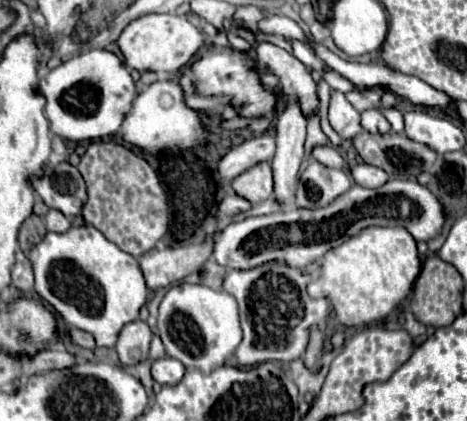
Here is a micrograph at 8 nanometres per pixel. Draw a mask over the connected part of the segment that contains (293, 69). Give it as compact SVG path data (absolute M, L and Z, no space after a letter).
M260 41L254 49L258 61L272 69L280 77L280 89L284 95L298 95L302 103L302 111L306 117L316 113L318 97L316 97L316 83L306 71L306 67L286 49Z

